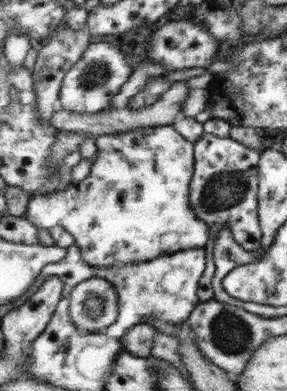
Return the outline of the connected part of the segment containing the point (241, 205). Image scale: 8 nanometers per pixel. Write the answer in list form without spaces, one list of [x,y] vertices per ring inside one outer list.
[[[205,132],[202,138],[195,143],[195,173],[190,185],[190,204],[193,206],[194,214],[203,220],[212,232],[210,238],[204,244],[206,250],[206,270],[202,274],[201,284],[198,290],[198,297],[200,301],[207,302],[208,300],[215,299],[215,289],[213,280],[215,278],[217,267],[214,262],[214,240],[217,238],[218,232],[224,227],[228,227],[235,236],[235,239],[249,252],[258,250],[263,245],[263,230],[259,221],[258,214],[258,195],[259,195],[259,175],[261,156],[264,152],[258,151],[248,146],[244,146],[242,142],[232,140],[230,137],[220,138],[216,134]]]

